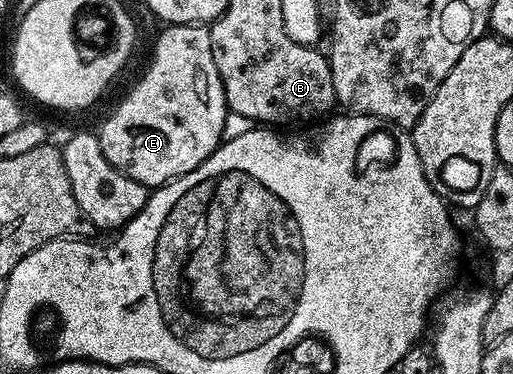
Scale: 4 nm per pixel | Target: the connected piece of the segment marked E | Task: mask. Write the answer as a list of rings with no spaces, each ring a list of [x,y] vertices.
[[[167,24],[163,29],[166,30],[154,41],[154,54],[150,57],[150,66],[147,67],[146,74],[131,87],[130,94],[111,111],[110,118],[102,125],[102,130],[97,130],[96,133],[100,147],[104,151],[104,159],[108,159],[108,163],[112,163],[112,167],[116,167],[124,175],[136,179],[136,183],[147,187],[167,185],[169,181],[175,181],[177,177],[183,177],[188,171],[200,167],[200,163],[204,163],[204,159],[212,156],[223,142],[222,132],[224,131],[226,114],[228,112],[225,89],[222,86],[221,76],[217,73],[216,62],[212,57],[209,28],[206,25]]]

